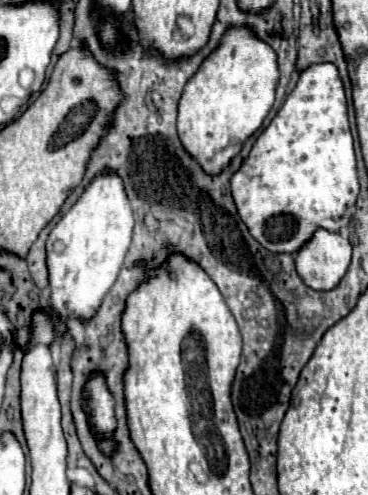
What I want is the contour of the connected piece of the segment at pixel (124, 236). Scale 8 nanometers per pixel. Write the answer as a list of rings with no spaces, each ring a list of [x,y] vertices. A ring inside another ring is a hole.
[[[105,170],[105,174],[97,174],[89,182],[77,202],[51,230],[47,238],[51,304],[63,318],[77,314],[81,320],[87,320],[95,314],[119,274],[131,242],[133,224],[133,208],[129,206],[121,178],[113,170]]]

